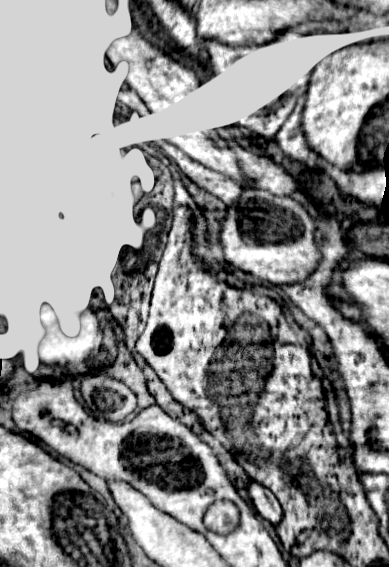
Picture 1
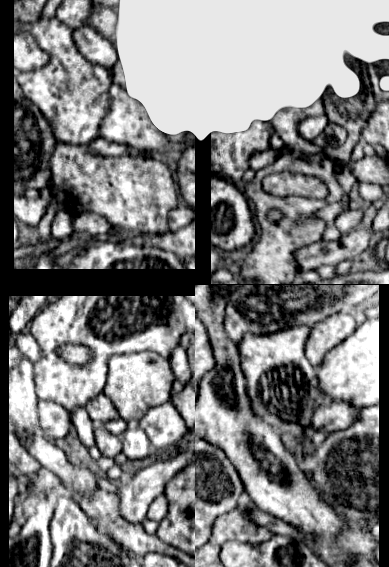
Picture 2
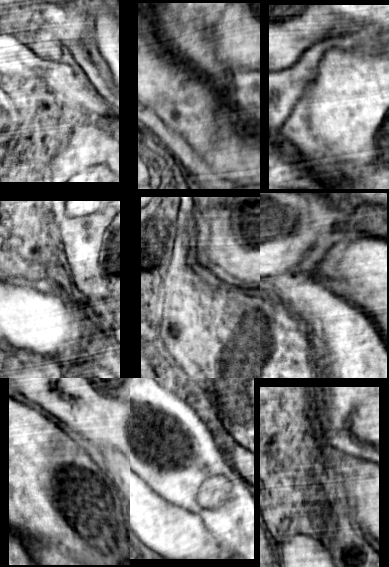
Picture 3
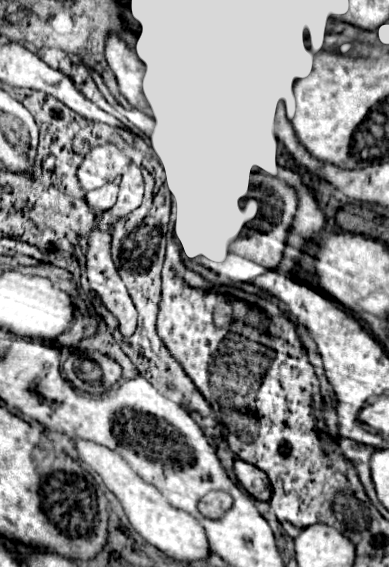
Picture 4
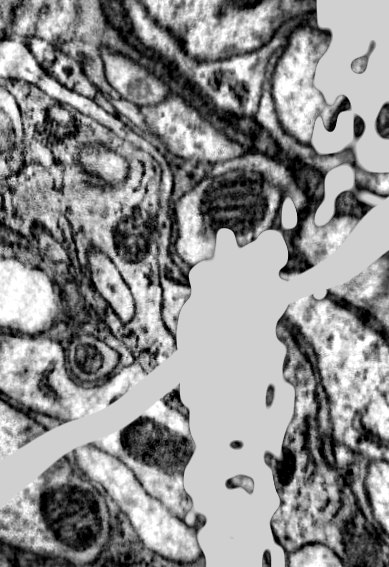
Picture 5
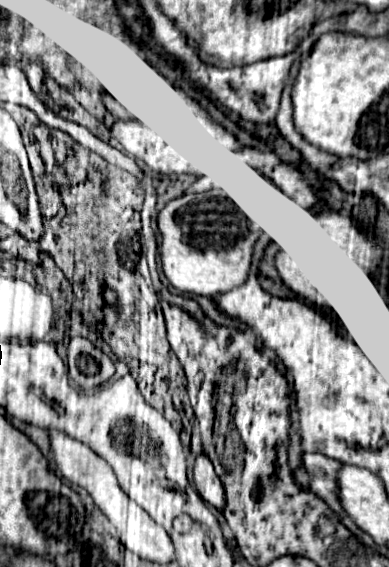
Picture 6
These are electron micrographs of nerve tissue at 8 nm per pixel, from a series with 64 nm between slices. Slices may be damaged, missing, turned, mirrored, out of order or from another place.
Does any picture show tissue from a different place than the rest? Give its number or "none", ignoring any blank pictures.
2

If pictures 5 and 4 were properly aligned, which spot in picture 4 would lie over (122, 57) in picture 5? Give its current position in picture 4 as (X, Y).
(132, 66)

